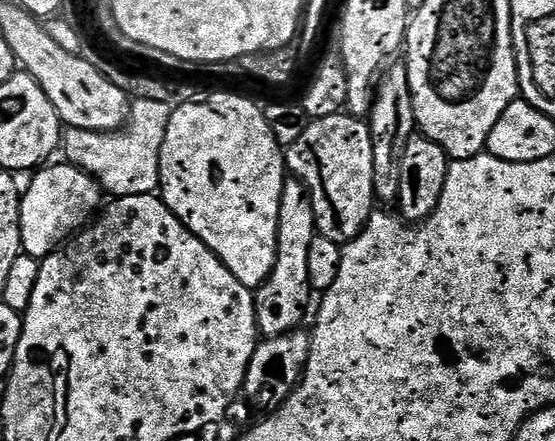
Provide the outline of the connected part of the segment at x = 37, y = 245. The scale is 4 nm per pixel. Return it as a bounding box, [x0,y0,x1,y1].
[20,164,102,260]

